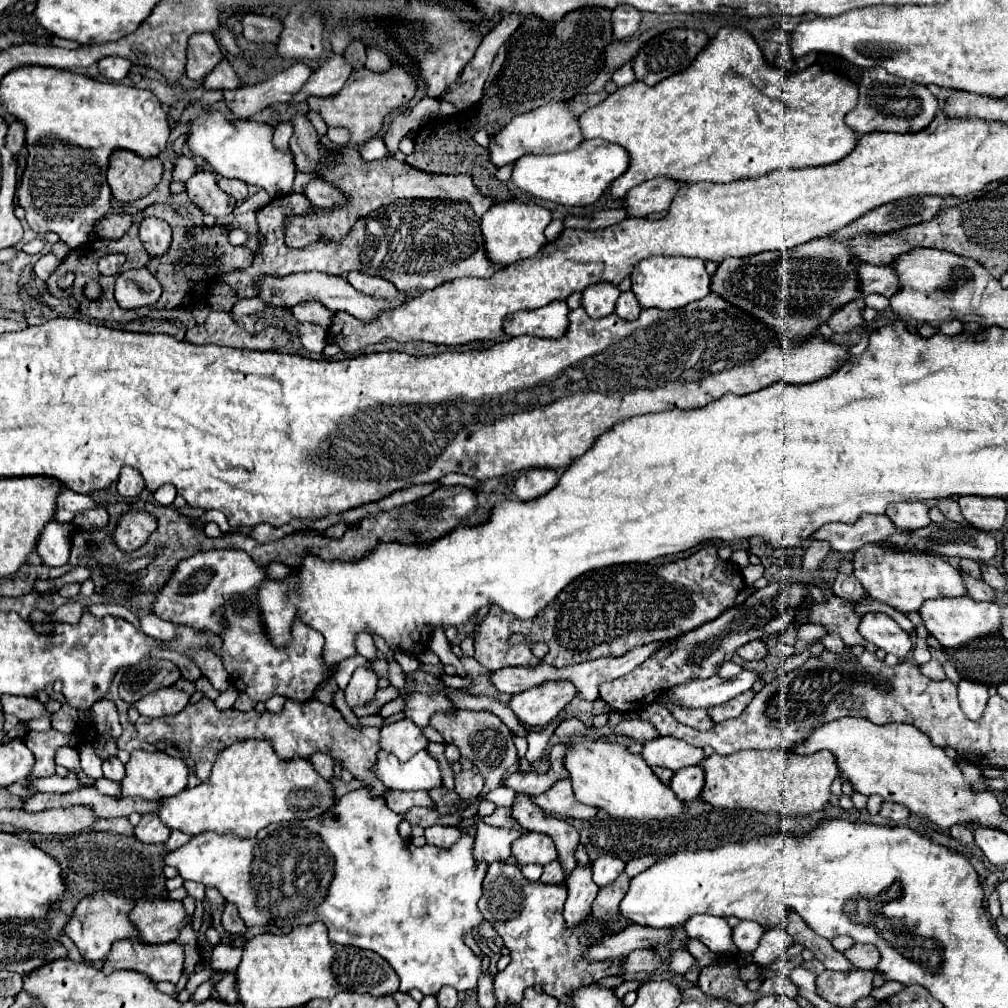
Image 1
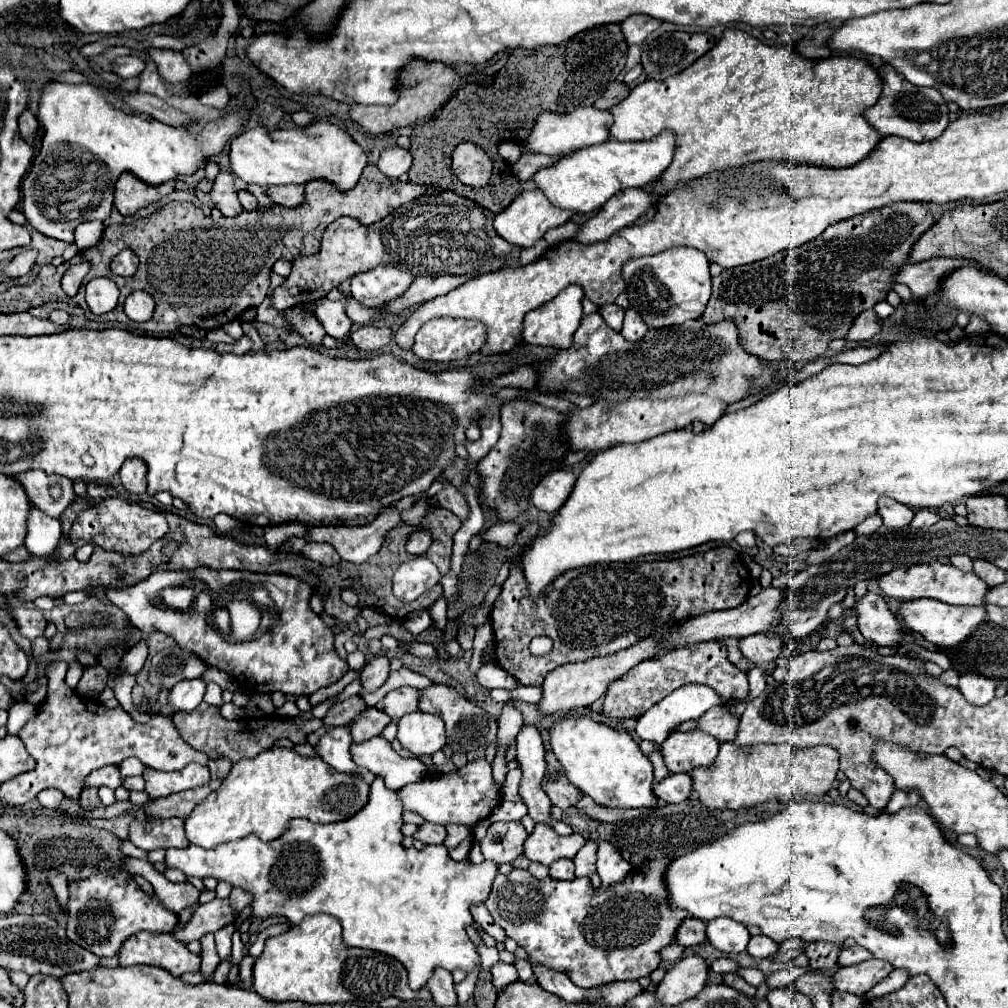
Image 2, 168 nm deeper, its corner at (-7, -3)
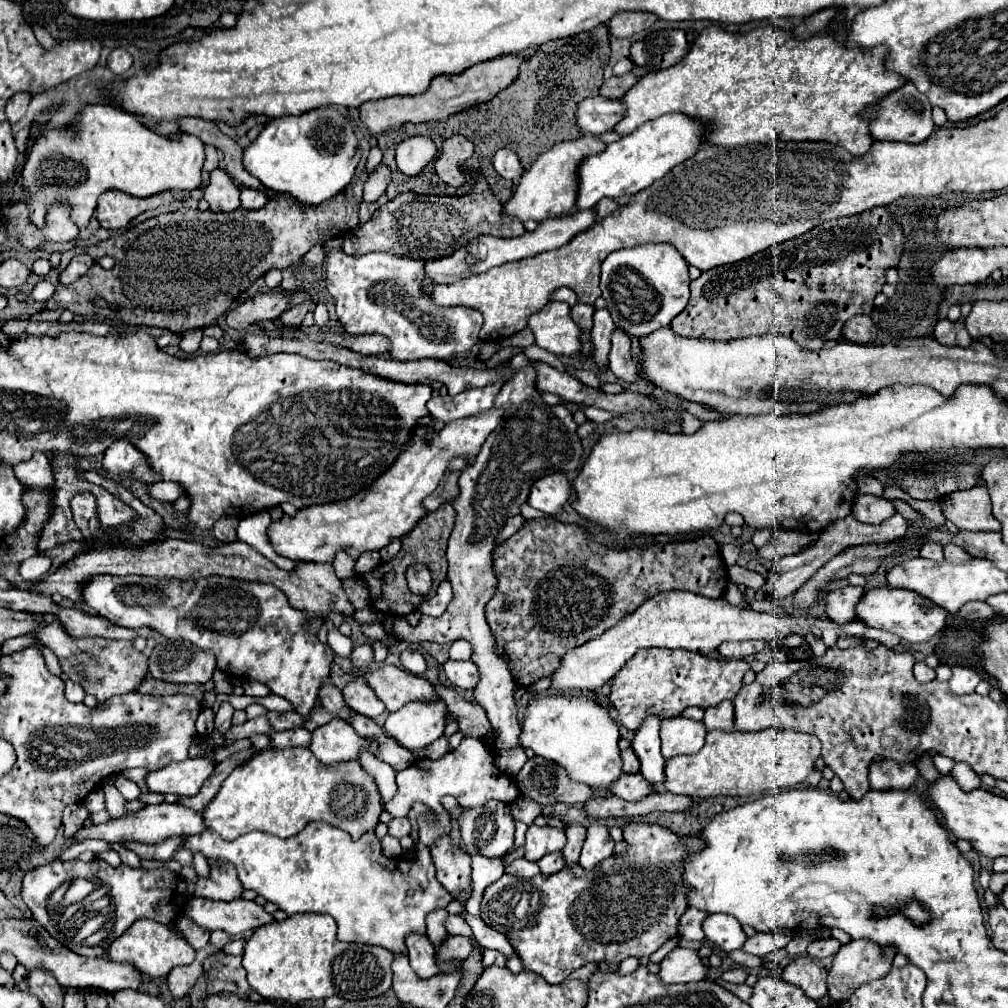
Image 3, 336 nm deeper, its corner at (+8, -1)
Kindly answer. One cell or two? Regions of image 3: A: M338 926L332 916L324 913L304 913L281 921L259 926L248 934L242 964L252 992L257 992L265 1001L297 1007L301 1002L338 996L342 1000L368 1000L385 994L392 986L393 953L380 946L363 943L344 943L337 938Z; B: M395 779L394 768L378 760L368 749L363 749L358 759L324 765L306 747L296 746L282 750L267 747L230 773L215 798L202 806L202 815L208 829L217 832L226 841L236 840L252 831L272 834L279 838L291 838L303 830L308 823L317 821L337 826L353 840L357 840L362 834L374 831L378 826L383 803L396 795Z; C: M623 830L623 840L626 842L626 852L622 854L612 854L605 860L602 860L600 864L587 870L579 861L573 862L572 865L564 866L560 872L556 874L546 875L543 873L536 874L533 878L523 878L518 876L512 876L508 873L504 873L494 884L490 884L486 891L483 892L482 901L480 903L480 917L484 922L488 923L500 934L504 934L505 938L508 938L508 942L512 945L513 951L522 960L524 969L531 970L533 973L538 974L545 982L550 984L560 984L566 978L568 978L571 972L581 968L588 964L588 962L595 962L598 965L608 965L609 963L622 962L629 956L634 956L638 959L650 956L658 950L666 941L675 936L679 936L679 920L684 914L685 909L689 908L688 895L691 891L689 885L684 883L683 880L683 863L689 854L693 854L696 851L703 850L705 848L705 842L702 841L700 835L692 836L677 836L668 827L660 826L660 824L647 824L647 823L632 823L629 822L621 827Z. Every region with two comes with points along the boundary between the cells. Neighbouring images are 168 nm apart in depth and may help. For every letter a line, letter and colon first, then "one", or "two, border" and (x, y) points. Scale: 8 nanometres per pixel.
A: one
B: two, border (358, 759), (361, 765), (374, 778), (383, 802)
C: one

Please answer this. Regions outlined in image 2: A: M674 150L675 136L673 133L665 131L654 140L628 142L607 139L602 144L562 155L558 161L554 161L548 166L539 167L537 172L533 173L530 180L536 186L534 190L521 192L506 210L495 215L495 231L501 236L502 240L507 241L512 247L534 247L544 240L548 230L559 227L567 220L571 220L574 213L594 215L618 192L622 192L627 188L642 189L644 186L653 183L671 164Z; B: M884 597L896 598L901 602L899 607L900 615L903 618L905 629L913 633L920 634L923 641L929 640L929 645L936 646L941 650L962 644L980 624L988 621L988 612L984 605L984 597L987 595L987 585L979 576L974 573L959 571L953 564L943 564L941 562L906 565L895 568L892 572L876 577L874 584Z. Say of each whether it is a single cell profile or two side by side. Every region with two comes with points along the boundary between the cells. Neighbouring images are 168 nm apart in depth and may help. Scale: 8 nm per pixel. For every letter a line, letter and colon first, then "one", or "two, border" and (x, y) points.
A: two, border (536, 188), (552, 204), (564, 210), (570, 210), (573, 213)
B: two, border (901, 603), (911, 599), (931, 597), (955, 605), (983, 605)

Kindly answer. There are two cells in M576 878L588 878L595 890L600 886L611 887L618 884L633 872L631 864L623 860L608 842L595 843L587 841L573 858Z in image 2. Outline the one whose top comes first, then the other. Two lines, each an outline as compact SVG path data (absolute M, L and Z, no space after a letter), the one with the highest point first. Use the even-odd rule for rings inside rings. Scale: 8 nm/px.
M587 841L585 846L583 846L583 848L579 850L578 854L575 855L575 858L573 858L575 877L588 878L591 887L595 890L599 889L602 885L601 879L596 872L597 851L598 843Z
M602 841L598 843L596 872L602 886L611 887L612 884L623 881L633 869L629 861L623 860L620 852L610 843Z

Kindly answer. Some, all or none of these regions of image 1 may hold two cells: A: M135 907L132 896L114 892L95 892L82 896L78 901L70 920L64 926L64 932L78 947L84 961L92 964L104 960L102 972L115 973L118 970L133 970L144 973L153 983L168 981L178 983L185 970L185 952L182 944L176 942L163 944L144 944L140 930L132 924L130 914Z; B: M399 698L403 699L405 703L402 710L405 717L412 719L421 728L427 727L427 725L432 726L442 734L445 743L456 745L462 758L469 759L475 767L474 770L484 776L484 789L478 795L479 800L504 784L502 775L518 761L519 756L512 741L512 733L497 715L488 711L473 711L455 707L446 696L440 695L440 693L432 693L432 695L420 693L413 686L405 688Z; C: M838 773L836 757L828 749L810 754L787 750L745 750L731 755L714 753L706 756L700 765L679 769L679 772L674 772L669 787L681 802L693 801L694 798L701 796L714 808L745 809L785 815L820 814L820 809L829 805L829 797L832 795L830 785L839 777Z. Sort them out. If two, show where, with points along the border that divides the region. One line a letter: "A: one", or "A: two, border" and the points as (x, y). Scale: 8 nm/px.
A: two, border (138, 939), (124, 938), (117, 940), (110, 947), (109, 953), (104, 960)
B: two, border (455, 707), (450, 711), (436, 712), (428, 720), (429, 724)
C: two, border (700, 764), (703, 771), (703, 786), (699, 793), (700, 795)

